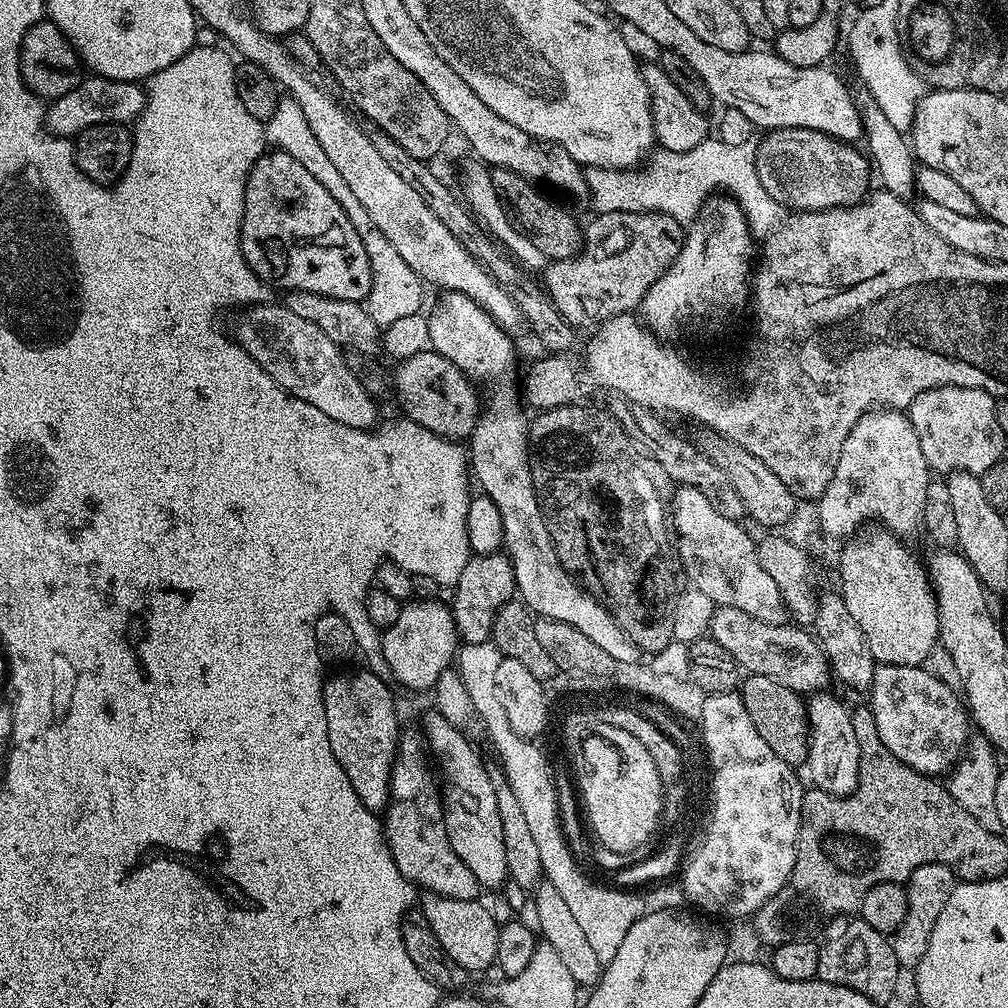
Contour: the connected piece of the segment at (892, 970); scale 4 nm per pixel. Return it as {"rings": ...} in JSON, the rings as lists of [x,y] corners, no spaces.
{"rings":[[[859,918],[853,920],[853,924],[846,925],[837,936],[830,937],[825,944],[822,944],[816,971],[817,977],[831,984],[858,990],[858,994],[866,994],[866,998],[870,998],[870,1002],[884,1006],[891,1002],[892,995],[896,992],[896,983],[899,982],[900,975],[902,975],[900,963],[898,958],[894,958],[891,939],[885,933],[874,930],[874,926],[870,926],[865,920]]]}

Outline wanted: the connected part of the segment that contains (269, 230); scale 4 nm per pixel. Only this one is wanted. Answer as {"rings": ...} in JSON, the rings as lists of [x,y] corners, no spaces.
{"rings":[[[265,151],[248,172],[240,249],[248,268],[277,289],[361,302],[370,294],[370,262],[358,230],[354,230],[342,206],[334,202],[330,190],[298,158],[290,158],[285,152]]]}

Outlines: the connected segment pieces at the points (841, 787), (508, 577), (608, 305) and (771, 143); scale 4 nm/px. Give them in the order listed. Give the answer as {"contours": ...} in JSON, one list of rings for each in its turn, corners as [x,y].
{"contours":[[[[817,690],[807,697],[806,707],[808,709],[808,758],[806,769],[808,776],[815,787],[828,792],[831,796],[848,796],[856,789],[858,774],[860,773],[860,751],[858,750],[858,738],[854,738],[854,724],[851,711],[840,705],[836,696],[831,696],[831,691]]],[[[500,550],[484,555],[469,555],[466,570],[462,570],[462,578],[458,578],[453,592],[456,593],[450,599],[450,607],[457,637],[464,644],[491,640],[494,614],[507,600],[517,595],[514,570],[507,555]]],[[[602,212],[593,217],[588,228],[586,224],[583,229],[579,252],[565,260],[551,261],[542,277],[543,290],[558,314],[573,326],[599,326],[618,314],[639,309],[646,290],[650,290],[650,286],[654,286],[654,282],[674,262],[684,242],[685,229],[681,221],[665,212]]],[[[774,128],[771,129],[756,144],[756,173],[758,174],[758,182],[762,182],[762,188],[766,190],[766,194],[770,194],[770,198],[774,198],[774,202],[780,204],[781,209],[795,210],[798,212],[813,212],[814,210],[826,210],[827,208],[848,208],[851,204],[859,204],[865,196],[869,195],[870,187],[868,183],[874,180],[874,172],[870,167],[870,160],[863,151],[860,152],[851,143],[842,140],[833,140],[824,132],[818,130],[810,130],[809,128]]]]}

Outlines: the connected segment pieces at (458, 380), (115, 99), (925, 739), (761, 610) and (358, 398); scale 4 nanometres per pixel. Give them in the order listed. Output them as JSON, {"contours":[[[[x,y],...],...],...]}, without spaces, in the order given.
{"contours":[[[[433,351],[414,354],[399,361],[395,367],[396,376],[394,372],[390,384],[394,389],[394,396],[396,392],[396,400],[400,403],[401,410],[404,411],[401,413],[407,419],[421,424],[435,436],[443,436],[453,442],[464,442],[471,437],[476,417],[482,411],[482,400],[478,395],[477,385],[469,380],[466,373],[458,370],[454,362]]],[[[88,74],[74,86],[74,90],[70,90],[70,94],[62,94],[57,100],[51,101],[47,105],[46,127],[56,136],[75,138],[82,130],[86,130],[90,126],[99,124],[128,126],[144,109],[145,99],[145,89],[139,83],[131,80],[111,80],[105,76]]],[[[877,664],[866,696],[882,746],[886,746],[894,758],[906,762],[906,766],[936,778],[941,775],[939,772],[947,773],[960,759],[970,739],[970,718],[957,689],[926,669],[924,666]]],[[[677,487],[676,497],[670,500],[670,524],[674,529],[674,547],[683,575],[688,575],[687,583],[693,588],[702,590],[706,598],[710,598],[718,606],[737,608],[750,614],[762,622],[781,623],[785,619],[786,609],[782,602],[782,594],[778,594],[778,586],[762,570],[762,562],[758,562],[756,553],[757,541],[748,537],[748,532],[735,520],[724,518],[711,506],[709,498],[700,494],[697,488]]],[[[280,302],[254,304],[241,312],[244,313],[236,320],[235,343],[240,344],[242,350],[246,350],[246,354],[250,354],[250,358],[254,358],[254,362],[258,362],[258,366],[262,366],[262,370],[266,370],[266,374],[270,374],[270,378],[278,382],[278,386],[286,389],[291,396],[302,398],[302,402],[310,402],[310,406],[322,410],[322,414],[330,414],[334,422],[342,422],[344,426],[368,430],[377,423],[377,401],[364,389],[360,380],[354,378],[342,349],[330,342],[330,338],[326,338],[326,334],[322,334],[322,330],[318,330],[314,322],[306,322],[306,318],[294,314],[294,310],[285,308]]]]}

